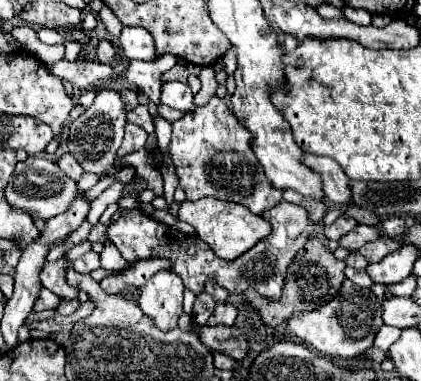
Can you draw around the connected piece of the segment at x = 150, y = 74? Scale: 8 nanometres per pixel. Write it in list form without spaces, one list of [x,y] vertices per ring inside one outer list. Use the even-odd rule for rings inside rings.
[[[161,55],[159,59],[147,63],[147,61],[131,61],[129,69],[127,69],[127,81],[131,85],[139,85],[141,89],[145,89],[145,95],[149,97],[149,101],[153,101],[157,107],[161,105],[159,101],[159,93],[161,93],[161,73],[165,73],[165,69],[171,69],[177,63],[177,59],[173,55]]]

